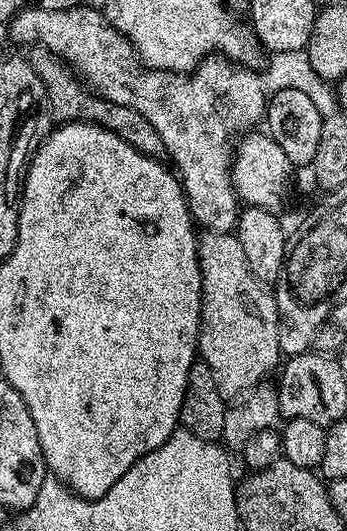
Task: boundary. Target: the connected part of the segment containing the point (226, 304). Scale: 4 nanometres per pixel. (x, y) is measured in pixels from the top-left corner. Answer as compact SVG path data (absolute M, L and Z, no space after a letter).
M203 232L198 243L198 262L202 272L202 327L198 334L198 353L201 360L206 361L208 367L212 367L212 375L216 375L216 383L220 387L222 396L227 399L233 399L241 393L247 393L250 389L263 384L269 378L266 376L274 368L274 372L279 368L280 360L278 361L278 357L280 358L282 348L278 338L278 304L274 301L273 292L263 282L258 281L256 275L252 275L252 271L248 267L248 258L244 256L244 247L240 247L240 239L234 233Z

